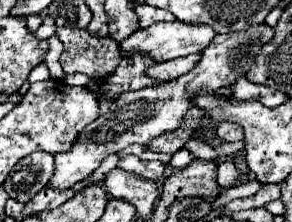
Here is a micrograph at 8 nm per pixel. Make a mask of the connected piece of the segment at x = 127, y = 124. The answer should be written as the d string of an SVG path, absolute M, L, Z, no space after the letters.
M257 24L245 32L217 34L217 38L203 52L203 58L197 62L197 66L189 74L179 76L179 80L165 82L165 86L151 86L145 90L137 90L133 94L121 94L121 98L117 98L117 102L115 102L115 110L109 110L107 114L93 120L77 136L71 150L55 156L55 172L47 186L53 190L67 190L75 182L87 178L109 154L115 154L135 142L149 144L153 138L157 138L149 144L149 150L163 152L163 154L175 154L191 138L193 130L199 126L199 122L203 118L201 108L189 110L189 100L193 100L199 92L215 92L223 86L227 88L233 84L235 76L245 76L253 58L261 52L261 46L273 38L273 32L275 30L269 24Z

